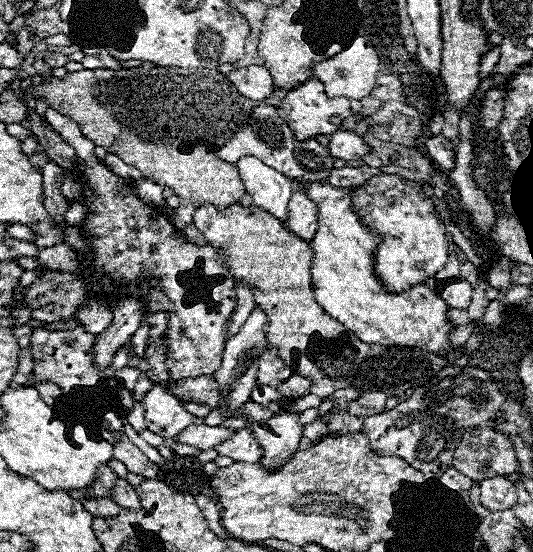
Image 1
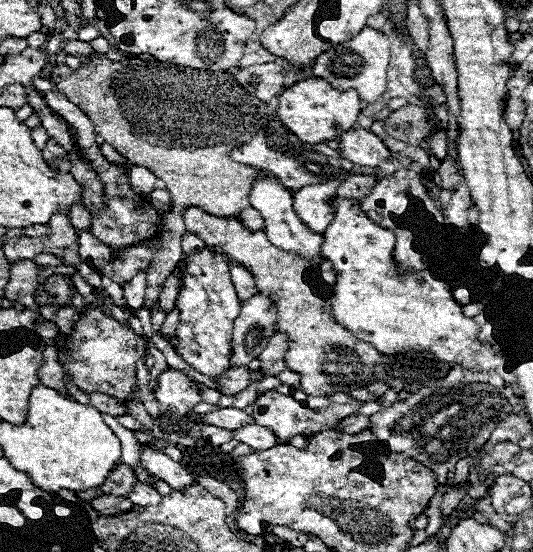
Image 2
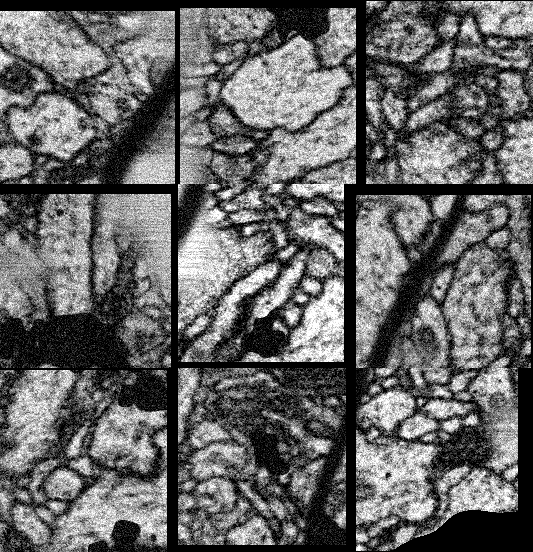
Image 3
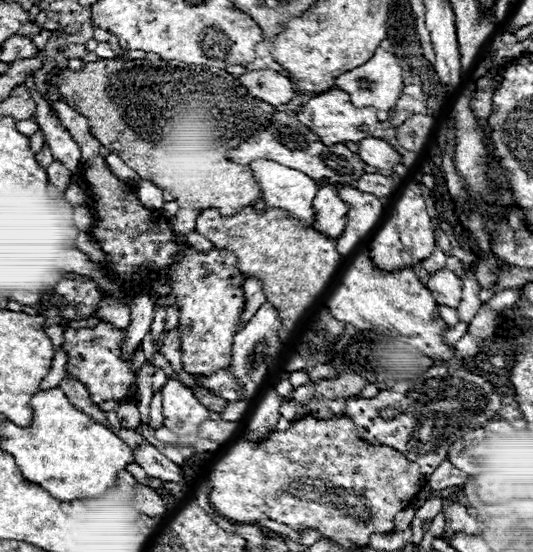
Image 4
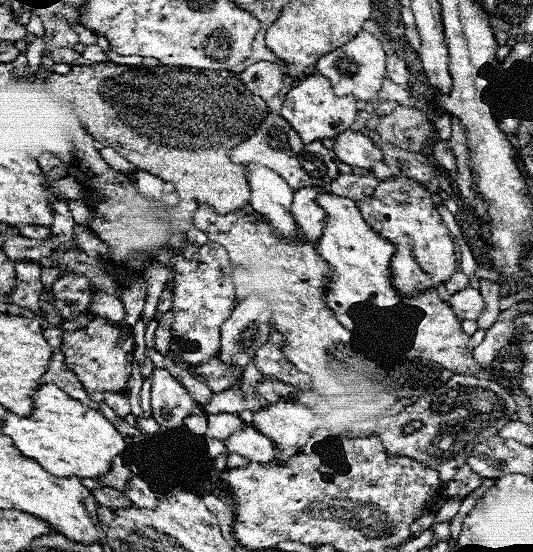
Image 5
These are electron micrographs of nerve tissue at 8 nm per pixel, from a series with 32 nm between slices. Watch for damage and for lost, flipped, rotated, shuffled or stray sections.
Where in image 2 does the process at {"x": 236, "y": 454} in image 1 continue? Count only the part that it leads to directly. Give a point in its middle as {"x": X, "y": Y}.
{"x": 261, "y": 438}

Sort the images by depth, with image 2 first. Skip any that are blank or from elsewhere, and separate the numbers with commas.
2, 3, 5, 4, 1

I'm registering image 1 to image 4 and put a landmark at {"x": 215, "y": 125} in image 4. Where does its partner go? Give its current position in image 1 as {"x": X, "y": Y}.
{"x": 211, "y": 123}

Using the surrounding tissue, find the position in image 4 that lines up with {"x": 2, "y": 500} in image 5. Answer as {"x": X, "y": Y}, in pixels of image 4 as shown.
{"x": 5, "y": 530}

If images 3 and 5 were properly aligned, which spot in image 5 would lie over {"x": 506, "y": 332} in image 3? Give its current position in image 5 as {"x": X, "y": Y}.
{"x": 170, "y": 323}

